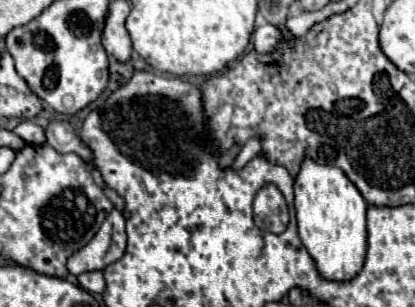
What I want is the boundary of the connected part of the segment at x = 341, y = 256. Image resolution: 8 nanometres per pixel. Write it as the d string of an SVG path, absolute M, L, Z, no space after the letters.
M303 158L301 170L295 178L295 210L299 236L313 256L319 274L327 280L353 278L365 260L367 202L347 174L337 166L317 164L311 158Z

